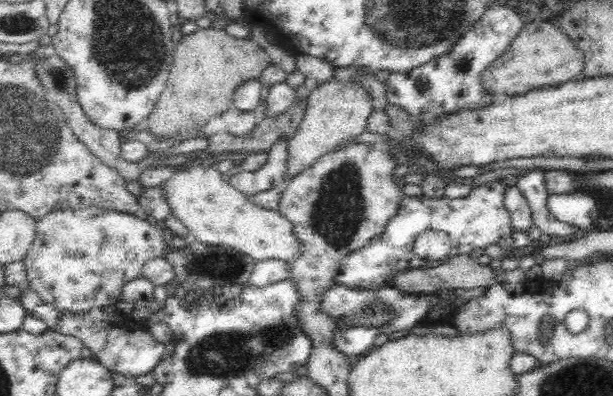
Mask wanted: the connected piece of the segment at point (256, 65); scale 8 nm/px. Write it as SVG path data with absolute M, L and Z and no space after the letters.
M198 28L175 44L172 65L166 87L158 103L146 118L147 131L157 140L180 143L189 138L208 138L206 125L233 107L236 89L243 83L256 80L271 64L267 52L249 37L230 37L224 29Z

